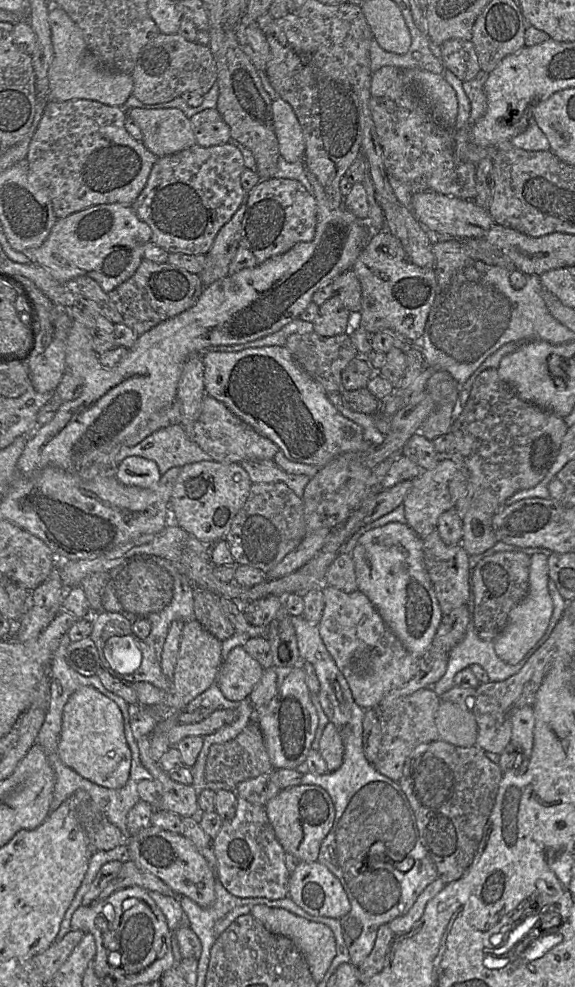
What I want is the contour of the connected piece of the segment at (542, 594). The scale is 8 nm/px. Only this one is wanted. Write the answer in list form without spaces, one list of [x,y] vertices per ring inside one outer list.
[[[535,554],[531,556],[530,560],[528,594],[511,610],[506,627],[493,641],[498,657],[510,665],[519,663],[537,644],[547,630],[553,613],[553,602],[548,590],[548,557],[544,554]]]

